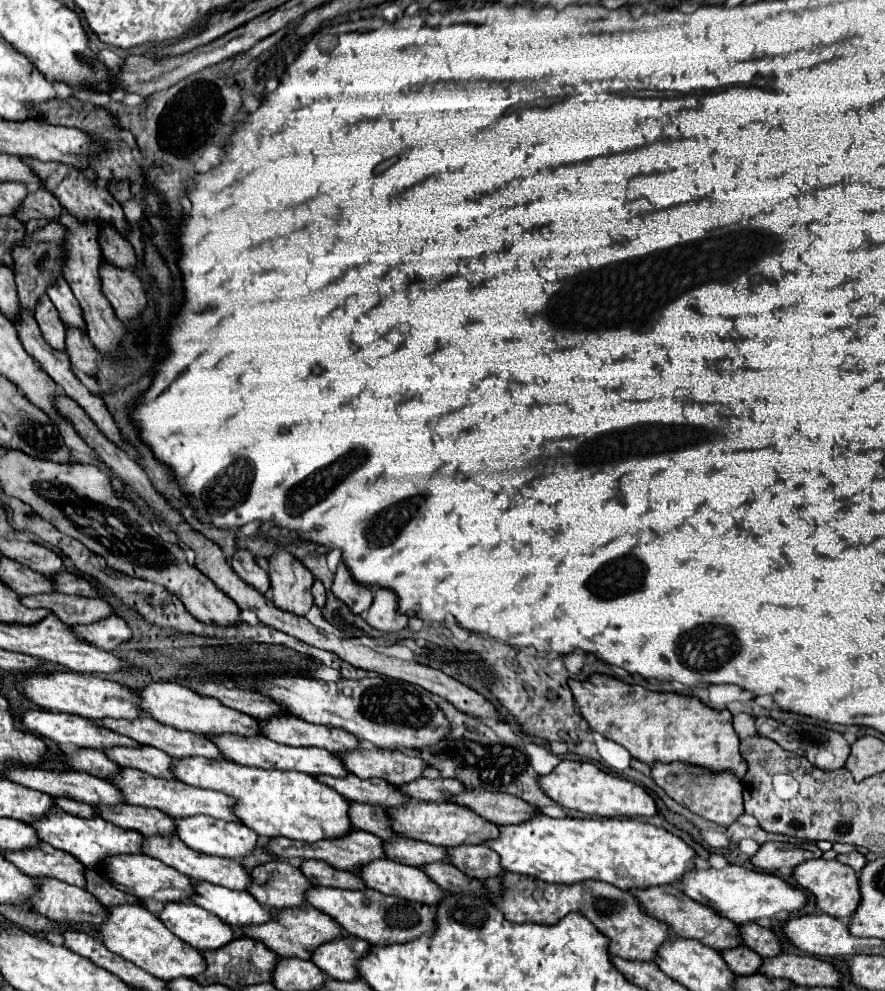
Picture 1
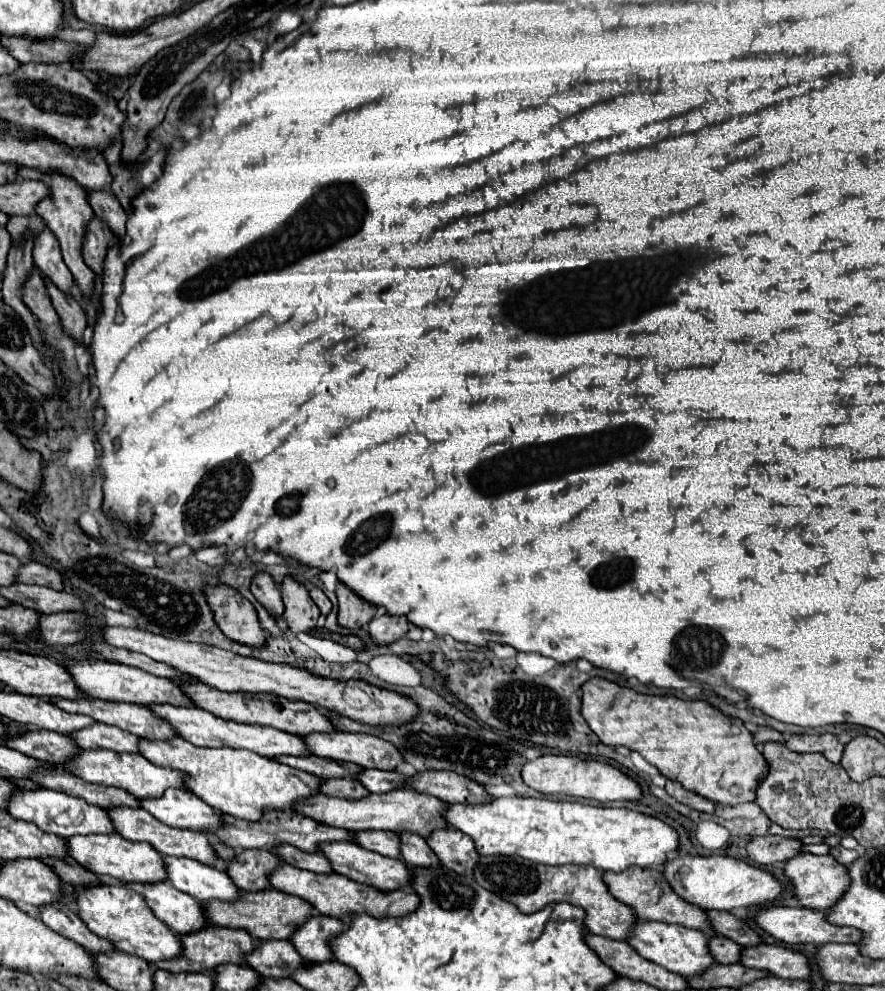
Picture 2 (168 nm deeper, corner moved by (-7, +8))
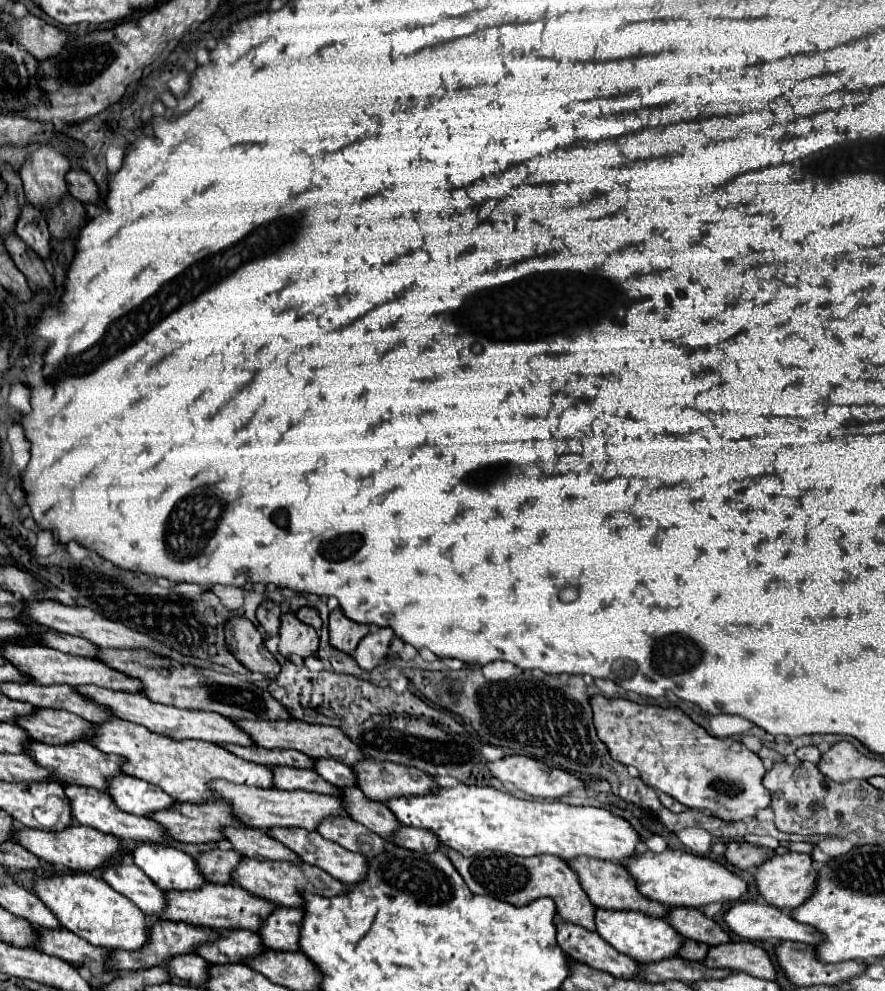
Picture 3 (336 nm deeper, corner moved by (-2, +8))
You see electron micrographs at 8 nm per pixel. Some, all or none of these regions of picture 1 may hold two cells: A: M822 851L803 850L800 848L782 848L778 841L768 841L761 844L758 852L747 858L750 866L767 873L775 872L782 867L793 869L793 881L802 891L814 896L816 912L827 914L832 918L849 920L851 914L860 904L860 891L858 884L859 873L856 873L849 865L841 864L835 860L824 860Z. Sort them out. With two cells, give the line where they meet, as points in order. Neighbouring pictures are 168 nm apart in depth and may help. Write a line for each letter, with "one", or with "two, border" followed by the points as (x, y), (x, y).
A: two, border (820, 858), (807, 859), (792, 868)

